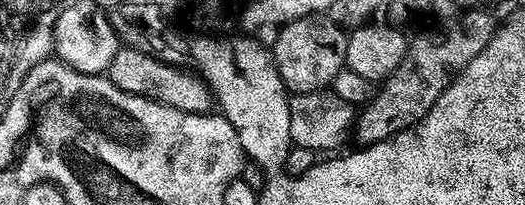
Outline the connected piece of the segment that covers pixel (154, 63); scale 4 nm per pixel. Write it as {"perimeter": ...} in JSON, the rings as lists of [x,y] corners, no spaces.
{"perimeter":[[[120,45],[117,56],[113,56],[113,64],[109,64],[105,74],[111,79],[114,86],[121,88],[121,92],[145,96],[154,102],[177,108],[181,112],[212,113],[213,93],[211,87],[203,81],[194,69],[182,70],[181,67],[175,66],[179,64],[172,64],[162,57],[160,57],[161,59],[154,58],[153,55],[138,50],[138,48],[143,48],[138,45],[135,46]]]}

